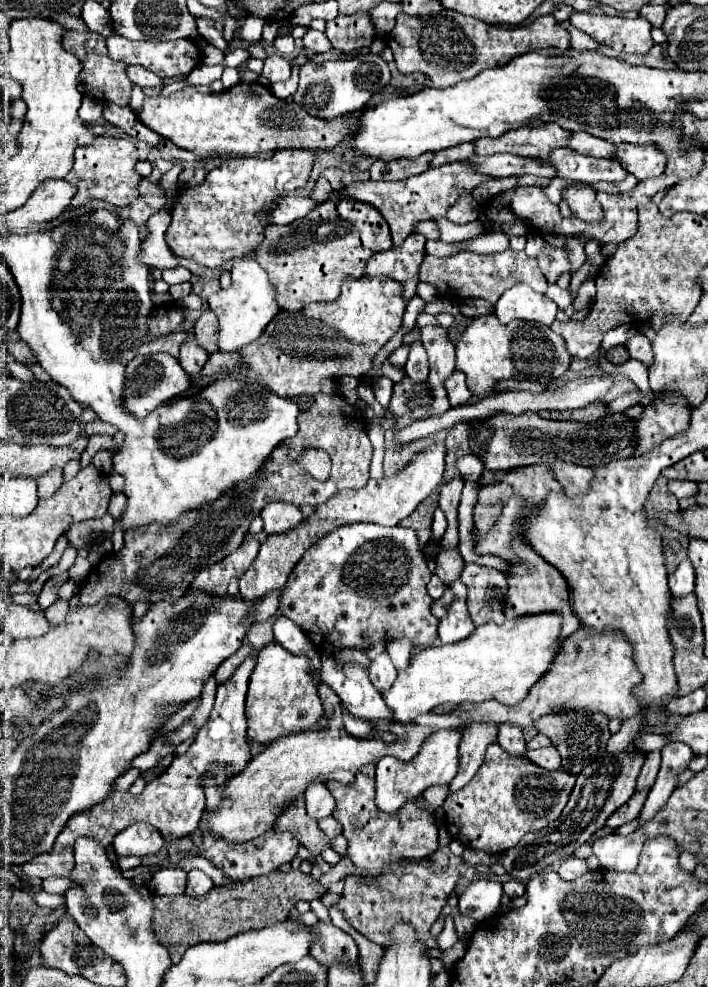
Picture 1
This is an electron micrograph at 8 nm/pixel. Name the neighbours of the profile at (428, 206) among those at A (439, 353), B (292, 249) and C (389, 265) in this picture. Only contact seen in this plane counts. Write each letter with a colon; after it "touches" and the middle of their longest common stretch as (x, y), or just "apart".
A: apart
B: touches (375, 209)
C: touches (404, 241)

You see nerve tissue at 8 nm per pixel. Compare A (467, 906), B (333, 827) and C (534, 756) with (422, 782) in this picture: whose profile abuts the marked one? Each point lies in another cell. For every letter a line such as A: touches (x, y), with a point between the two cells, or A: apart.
A: apart
B: apart
C: apart

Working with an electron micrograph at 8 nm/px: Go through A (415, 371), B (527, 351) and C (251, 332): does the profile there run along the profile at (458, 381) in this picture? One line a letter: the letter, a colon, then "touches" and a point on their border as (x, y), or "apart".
A: apart
B: touches (465, 380)
C: apart

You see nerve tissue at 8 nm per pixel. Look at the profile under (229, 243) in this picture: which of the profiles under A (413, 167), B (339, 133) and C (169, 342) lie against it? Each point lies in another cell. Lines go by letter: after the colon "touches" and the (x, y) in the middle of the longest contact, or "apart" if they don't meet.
A: apart
B: touches (297, 149)
C: apart

